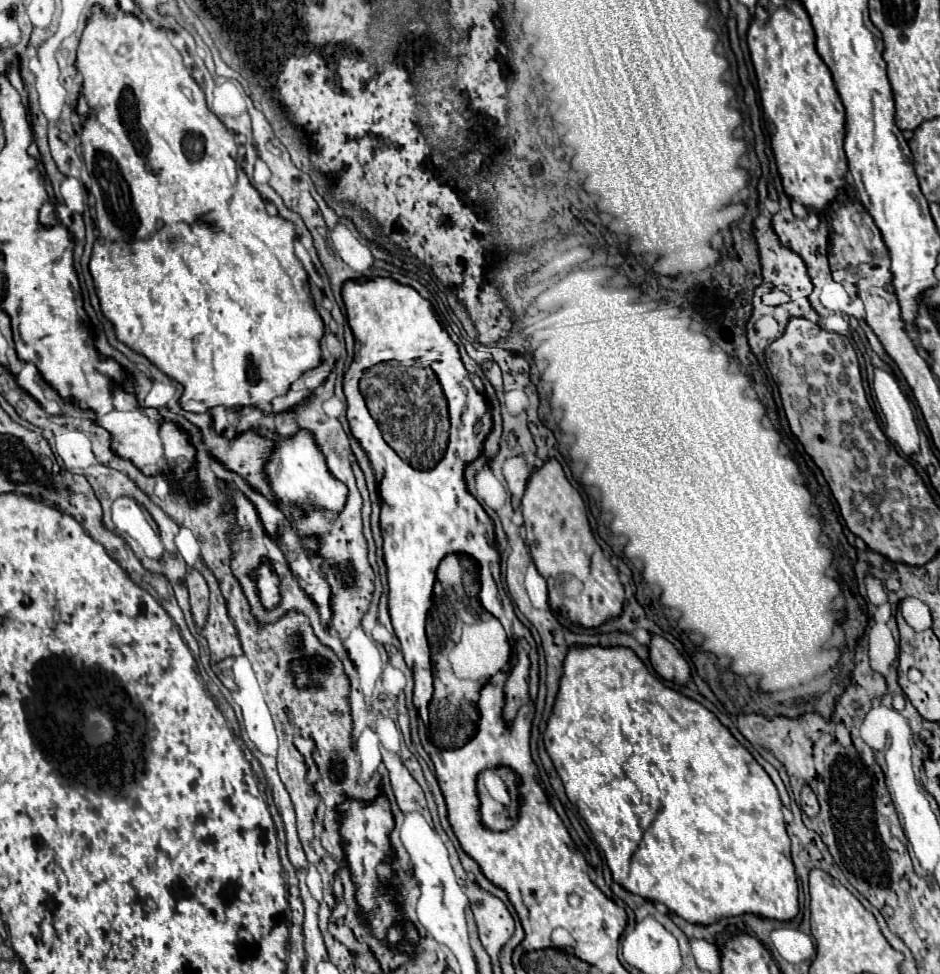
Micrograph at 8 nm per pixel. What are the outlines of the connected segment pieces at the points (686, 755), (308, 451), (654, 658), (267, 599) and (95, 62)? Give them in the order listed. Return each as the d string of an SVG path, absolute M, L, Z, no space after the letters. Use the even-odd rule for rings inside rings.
M571 648L565 664L563 678L557 702L553 706L553 714L547 722L545 730L545 748L551 756L557 774L563 780L567 798L577 806L579 814L587 822L595 842L605 852L607 866L613 874L613 880L631 894L637 894L651 902L665 904L673 914L681 916L691 924L715 924L721 918L733 918L741 914L755 914L759 918L771 918L779 922L789 922L799 914L799 884L795 876L795 866L791 860L791 840L785 830L783 820L783 804L779 792L769 778L769 774L757 764L751 752L741 746L727 726L723 726L713 712L703 708L699 702L667 688L647 672L643 662L629 648Z
M271 430L267 434L267 438L273 440L275 446L273 446L269 458L265 460L263 472L267 476L273 498L279 504L295 506L305 514L313 508L325 510L331 514L339 514L345 508L349 488L329 472L325 456L321 452L321 448L317 446L315 436L309 430L299 430L291 436L279 436ZM309 498L313 498L313 502L309 502Z
M653 636L649 644L651 664L653 670L673 684L689 684L691 682L691 668L685 658L677 652L677 648L661 636Z
M261 558L259 566L251 572L251 578L257 586L257 596L263 604L265 610L271 610L275 606L279 606L281 602L281 592L279 592L279 586L281 586L281 578L273 572L271 564L267 558Z
M95 6L79 42L77 70L83 74L83 94L89 106L93 108L81 132L81 148L85 156L85 166L91 176L91 192L97 198L99 240L95 240L93 244L89 270L95 282L101 312L113 324L119 342L123 342L137 354L143 354L163 374L167 374L171 380L183 386L183 394L179 398L183 410L203 414L215 406L223 406L223 408L253 406L259 408L265 416L273 414L271 410L273 398L287 394L291 384L303 372L313 370L321 364L319 340L325 330L325 324L319 312L315 310L315 304L311 302L307 272L301 260L293 252L293 242L297 238L295 226L281 216L267 214L261 194L251 186L244 170L233 160L233 156L237 156L237 144L233 136L225 130L219 118L207 108L203 90L191 78L191 70L183 66L179 50L173 48L171 40L163 30L157 30L149 20L141 20L121 10L113 18L111 14L105 14L101 8Z

